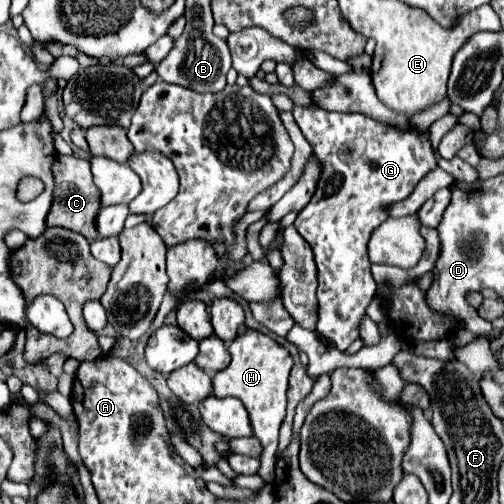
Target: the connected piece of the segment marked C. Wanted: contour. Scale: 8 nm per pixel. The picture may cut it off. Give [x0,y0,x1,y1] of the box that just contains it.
[46,156,100,242]

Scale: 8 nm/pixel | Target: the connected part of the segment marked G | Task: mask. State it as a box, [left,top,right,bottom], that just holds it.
[292,106,436,350]

